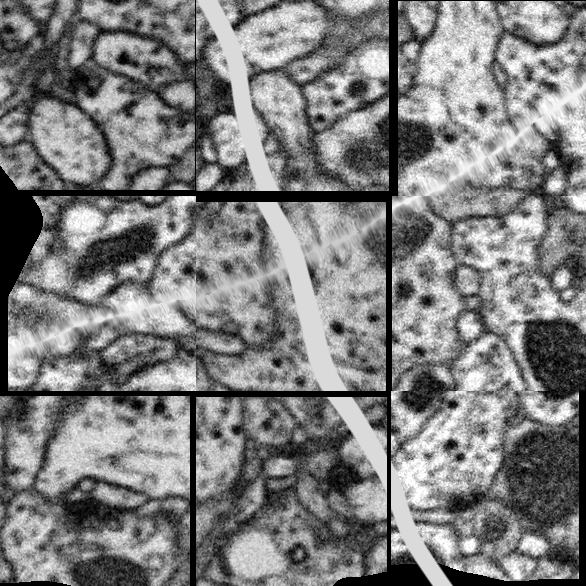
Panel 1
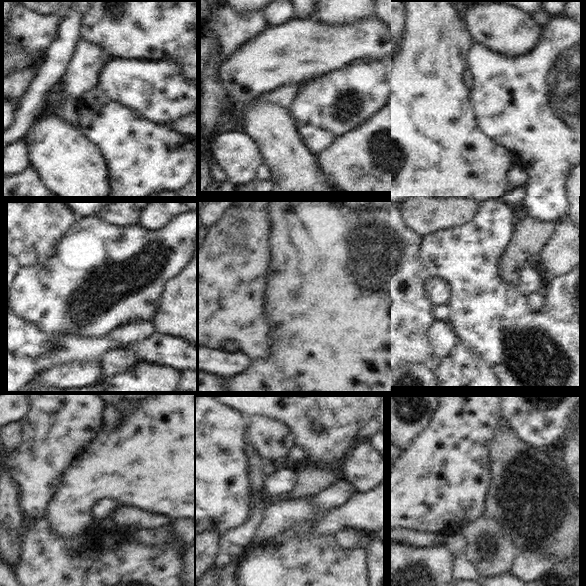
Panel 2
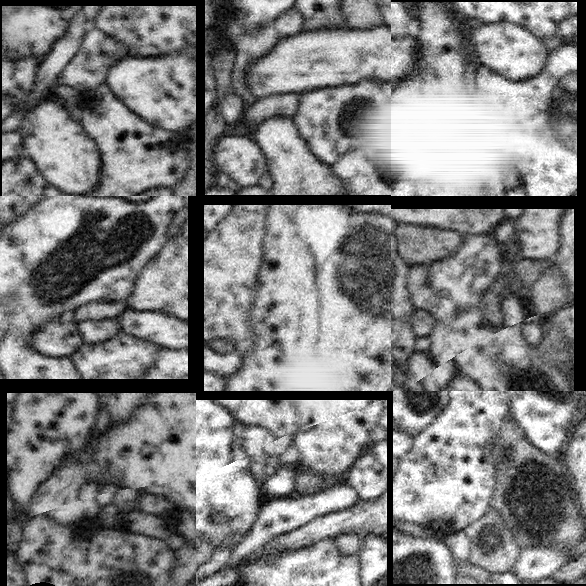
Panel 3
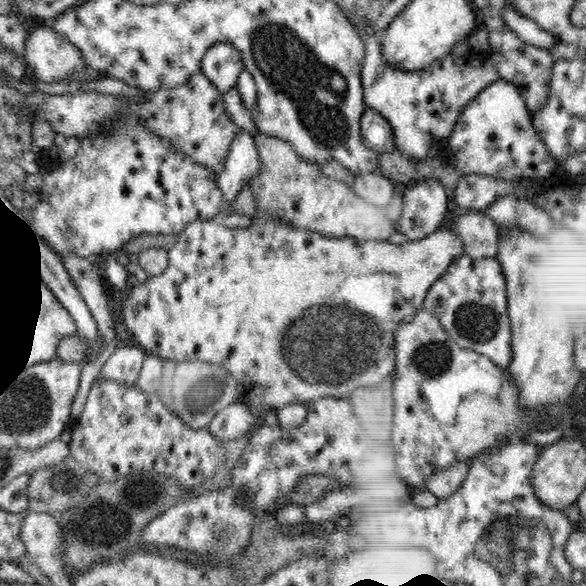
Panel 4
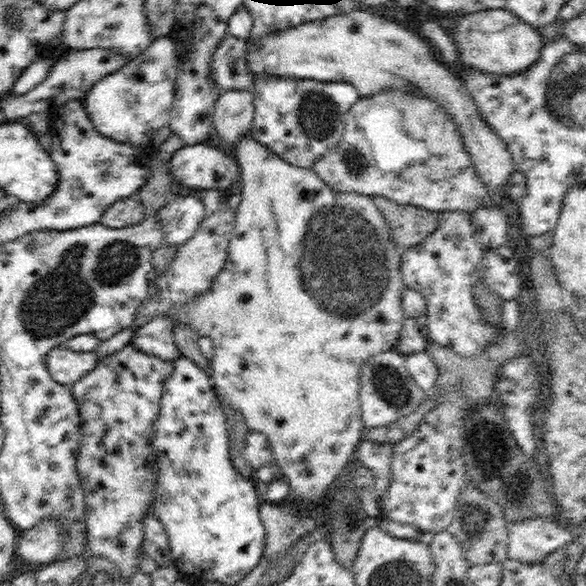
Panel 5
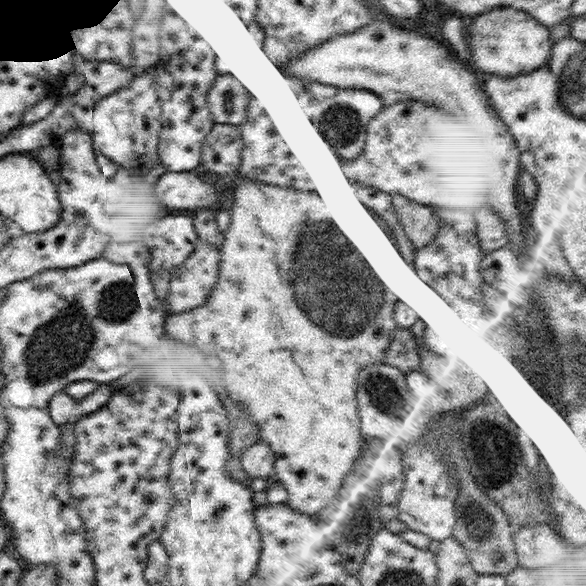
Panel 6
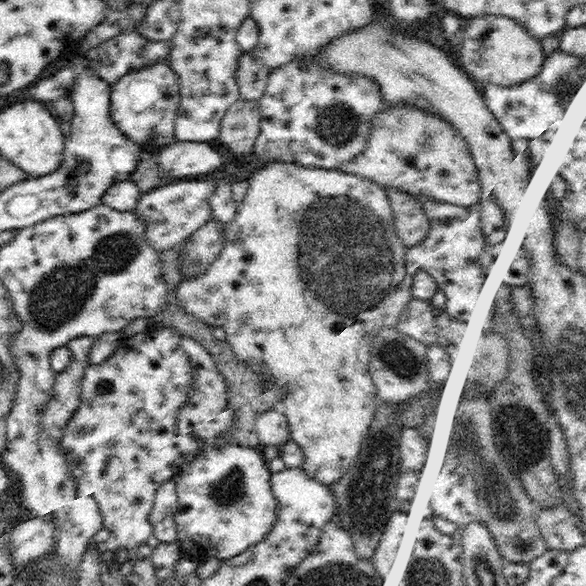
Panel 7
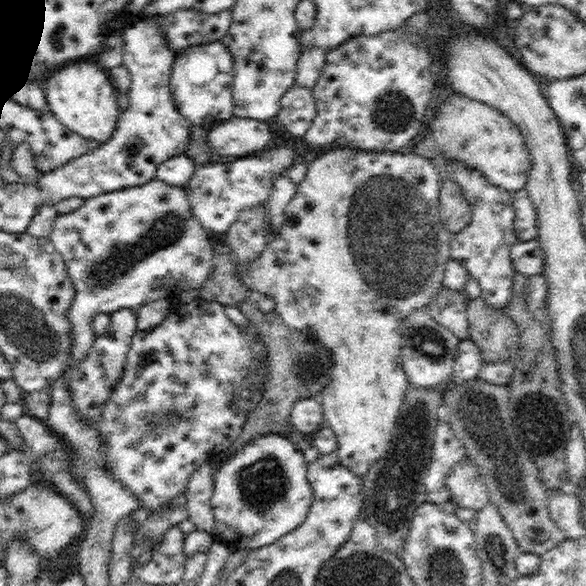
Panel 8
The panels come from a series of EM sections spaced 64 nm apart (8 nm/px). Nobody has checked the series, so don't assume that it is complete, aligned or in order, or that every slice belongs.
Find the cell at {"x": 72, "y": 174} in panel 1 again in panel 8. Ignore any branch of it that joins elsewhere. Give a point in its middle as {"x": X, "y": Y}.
{"x": 79, "y": 94}

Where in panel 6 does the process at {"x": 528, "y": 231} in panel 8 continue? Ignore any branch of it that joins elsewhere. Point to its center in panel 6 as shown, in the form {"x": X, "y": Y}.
{"x": 492, "y": 232}

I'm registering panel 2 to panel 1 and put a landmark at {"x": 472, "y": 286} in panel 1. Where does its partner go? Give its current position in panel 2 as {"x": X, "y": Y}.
{"x": 445, "y": 295}

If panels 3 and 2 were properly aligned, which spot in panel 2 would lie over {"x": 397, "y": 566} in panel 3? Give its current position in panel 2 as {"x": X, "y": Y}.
{"x": 396, "y": 571}

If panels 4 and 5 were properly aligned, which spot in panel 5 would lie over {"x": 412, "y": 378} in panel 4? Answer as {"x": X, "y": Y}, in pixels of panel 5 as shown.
{"x": 379, "y": 182}

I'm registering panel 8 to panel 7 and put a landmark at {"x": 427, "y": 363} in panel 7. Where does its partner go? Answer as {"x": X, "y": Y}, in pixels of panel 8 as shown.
{"x": 460, "y": 355}

